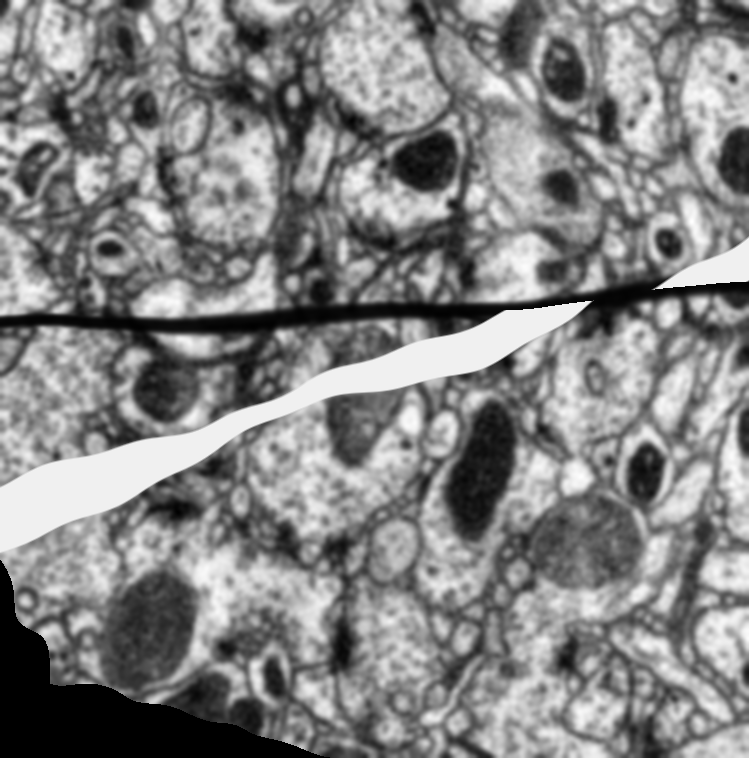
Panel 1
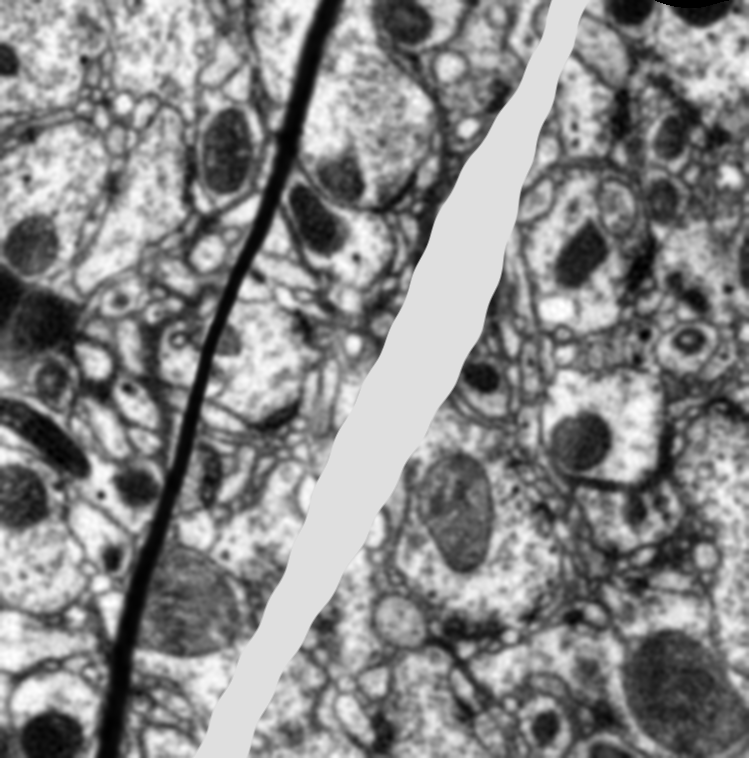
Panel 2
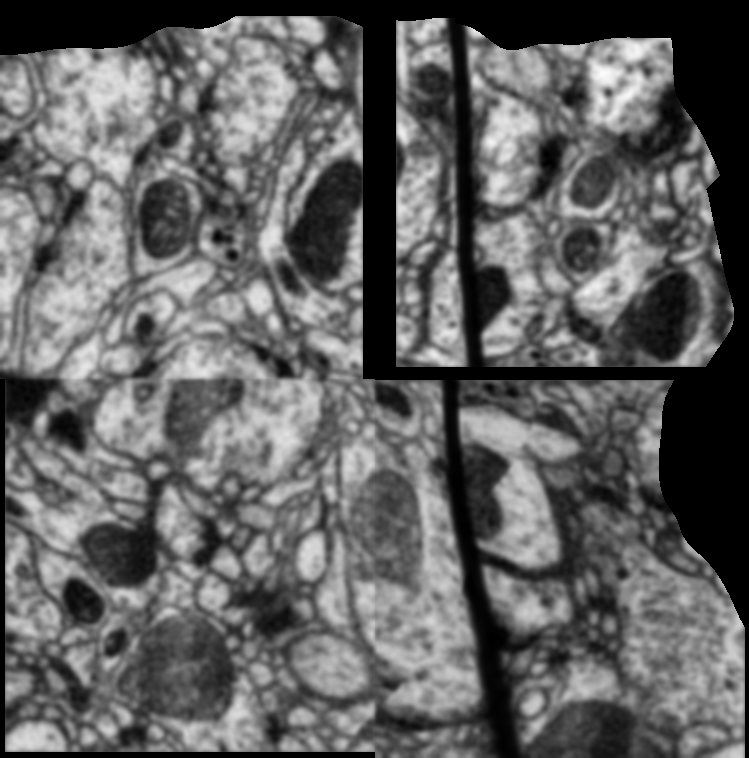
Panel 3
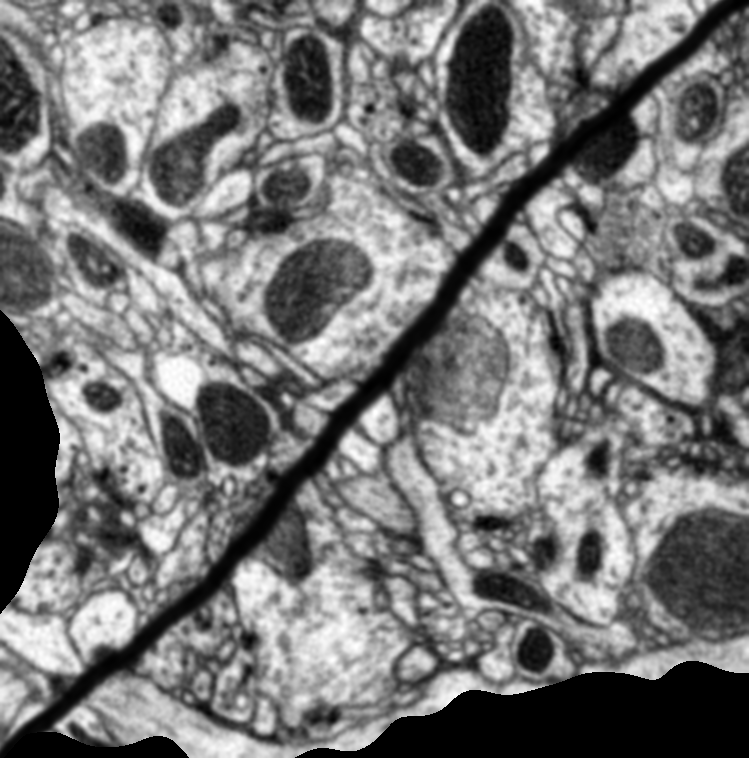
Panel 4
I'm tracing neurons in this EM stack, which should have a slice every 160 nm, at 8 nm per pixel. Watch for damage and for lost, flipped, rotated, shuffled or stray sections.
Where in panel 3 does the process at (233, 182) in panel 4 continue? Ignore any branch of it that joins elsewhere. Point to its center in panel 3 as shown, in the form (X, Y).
(80, 363)

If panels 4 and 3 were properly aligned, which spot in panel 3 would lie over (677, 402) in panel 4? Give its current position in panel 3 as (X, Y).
(542, 582)

